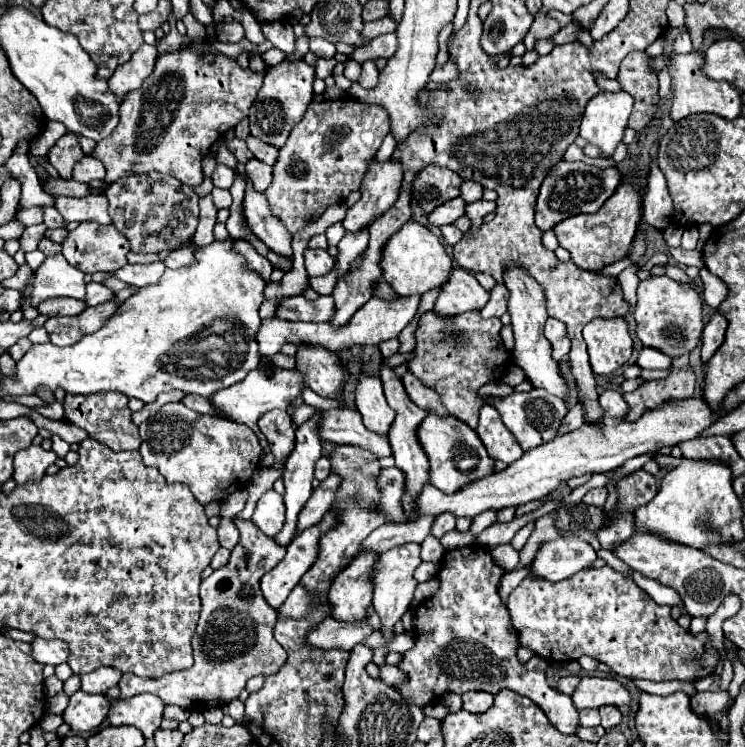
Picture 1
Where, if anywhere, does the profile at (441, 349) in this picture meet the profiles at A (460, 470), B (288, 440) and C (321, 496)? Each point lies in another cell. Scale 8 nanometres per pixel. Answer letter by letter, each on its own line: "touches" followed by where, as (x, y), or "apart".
A: touches (462, 420)
B: apart
C: apart

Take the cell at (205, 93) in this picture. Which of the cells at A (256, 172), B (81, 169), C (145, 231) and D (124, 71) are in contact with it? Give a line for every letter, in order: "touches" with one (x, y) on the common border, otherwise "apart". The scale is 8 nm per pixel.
A: apart
B: touches (102, 164)
C: touches (151, 172)
D: touches (142, 81)

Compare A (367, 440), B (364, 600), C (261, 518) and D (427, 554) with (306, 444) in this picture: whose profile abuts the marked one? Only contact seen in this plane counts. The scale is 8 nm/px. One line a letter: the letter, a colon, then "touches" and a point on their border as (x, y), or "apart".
A: touches (320, 425)
B: apart
C: touches (285, 516)
D: apart

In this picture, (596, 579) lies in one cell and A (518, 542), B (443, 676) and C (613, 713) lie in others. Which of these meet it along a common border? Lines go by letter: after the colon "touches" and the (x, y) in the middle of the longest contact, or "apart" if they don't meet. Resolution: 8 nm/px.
A: apart
B: touches (512, 625)
C: apart

